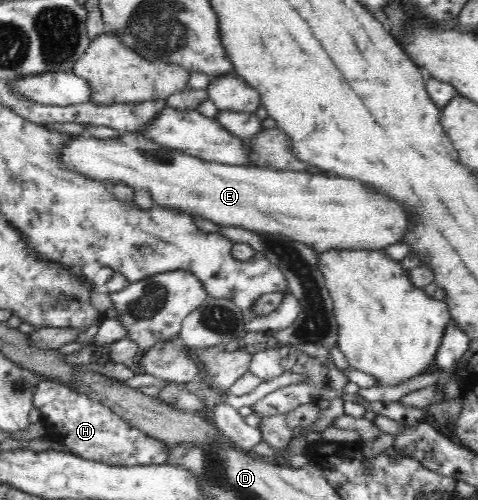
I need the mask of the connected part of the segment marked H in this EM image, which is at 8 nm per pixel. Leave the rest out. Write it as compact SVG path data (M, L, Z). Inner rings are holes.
M42 380L34 391L33 408L42 413L41 423L47 428L48 436L66 444L69 452L86 460L130 467L166 463L167 445L126 423L108 406L92 400L83 392L60 386L56 381Z

